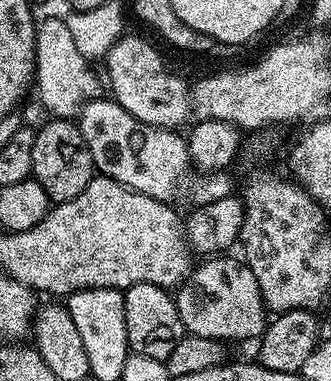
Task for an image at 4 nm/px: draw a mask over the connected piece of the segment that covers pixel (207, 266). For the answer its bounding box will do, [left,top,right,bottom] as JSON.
[174,254,270,342]

